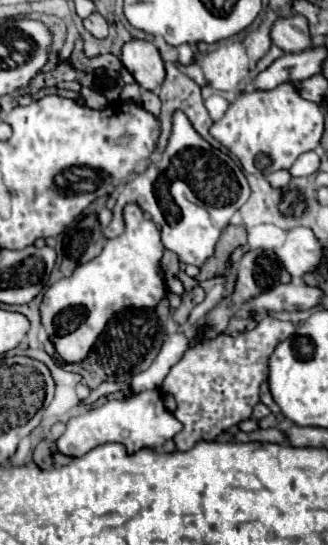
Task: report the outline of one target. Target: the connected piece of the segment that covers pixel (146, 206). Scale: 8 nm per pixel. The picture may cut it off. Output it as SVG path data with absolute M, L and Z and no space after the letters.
M174 111L172 131L162 159L120 189L114 207L114 219L104 229L104 235L106 239L118 237L124 227L124 205L136 203L158 225L166 249L174 251L182 263L202 267L202 263L214 253L214 245L222 229L230 223L230 217L248 201L248 197L250 187L242 167L230 155L206 143L194 131L182 111Z

